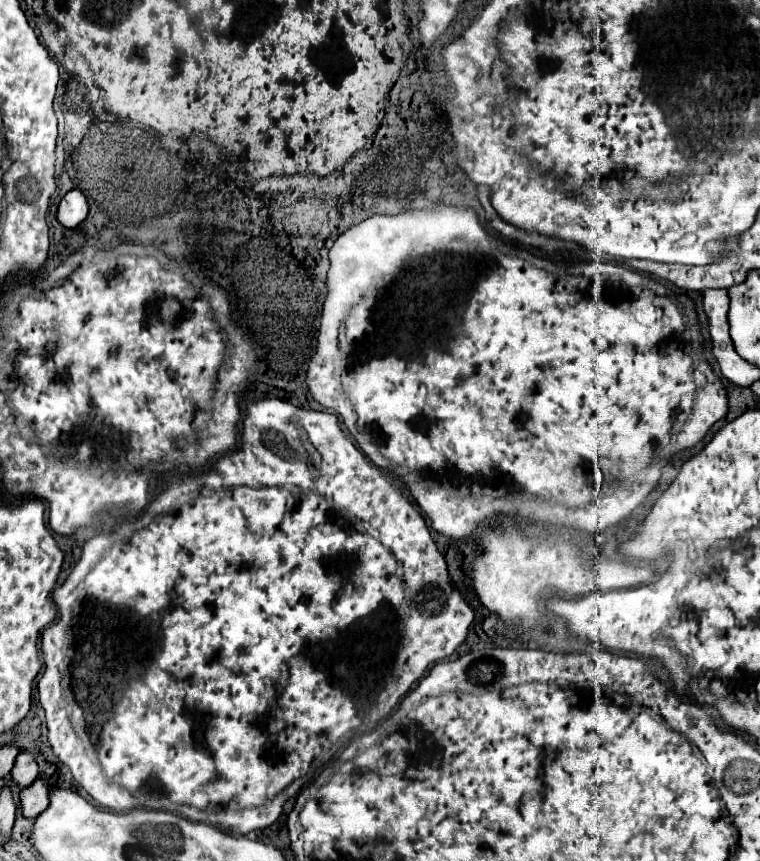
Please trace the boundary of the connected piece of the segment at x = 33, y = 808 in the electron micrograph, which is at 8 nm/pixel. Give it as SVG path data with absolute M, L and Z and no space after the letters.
M36 779L30 787L20 793L22 815L28 819L36 819L48 807L48 783L44 779Z

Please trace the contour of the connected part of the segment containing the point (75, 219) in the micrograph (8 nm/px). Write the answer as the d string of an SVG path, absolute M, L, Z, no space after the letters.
M68 191L60 205L58 205L58 221L66 229L74 229L78 223L82 223L89 212L89 204L85 195L81 191Z

